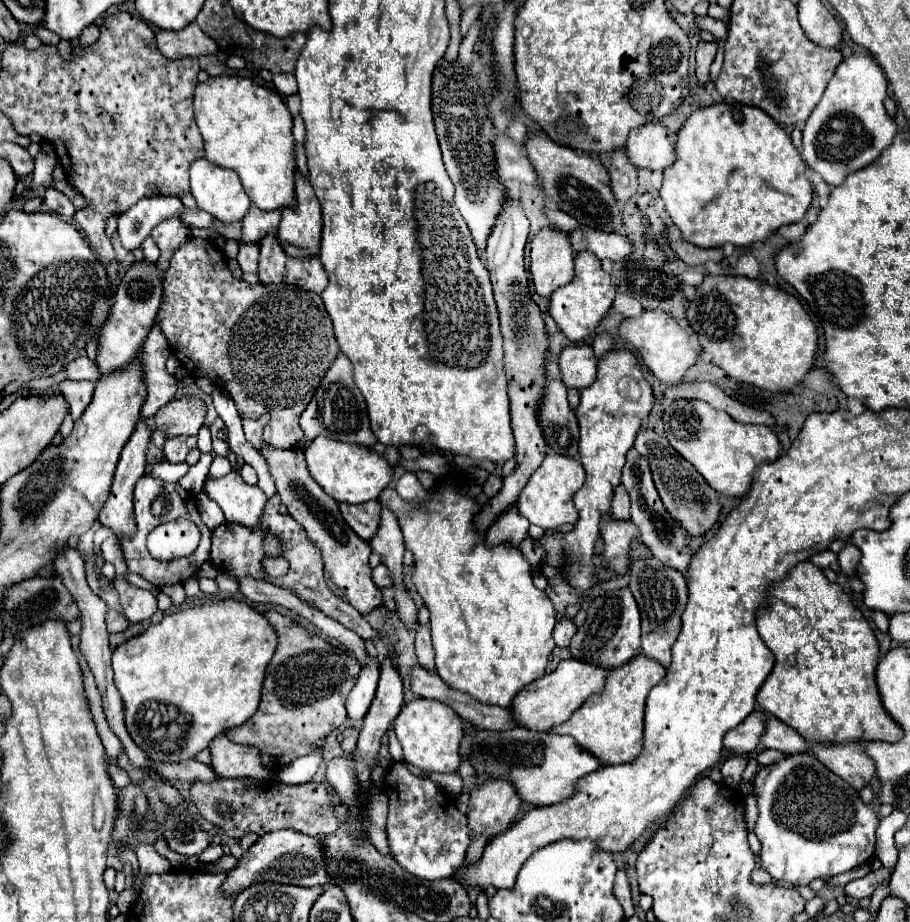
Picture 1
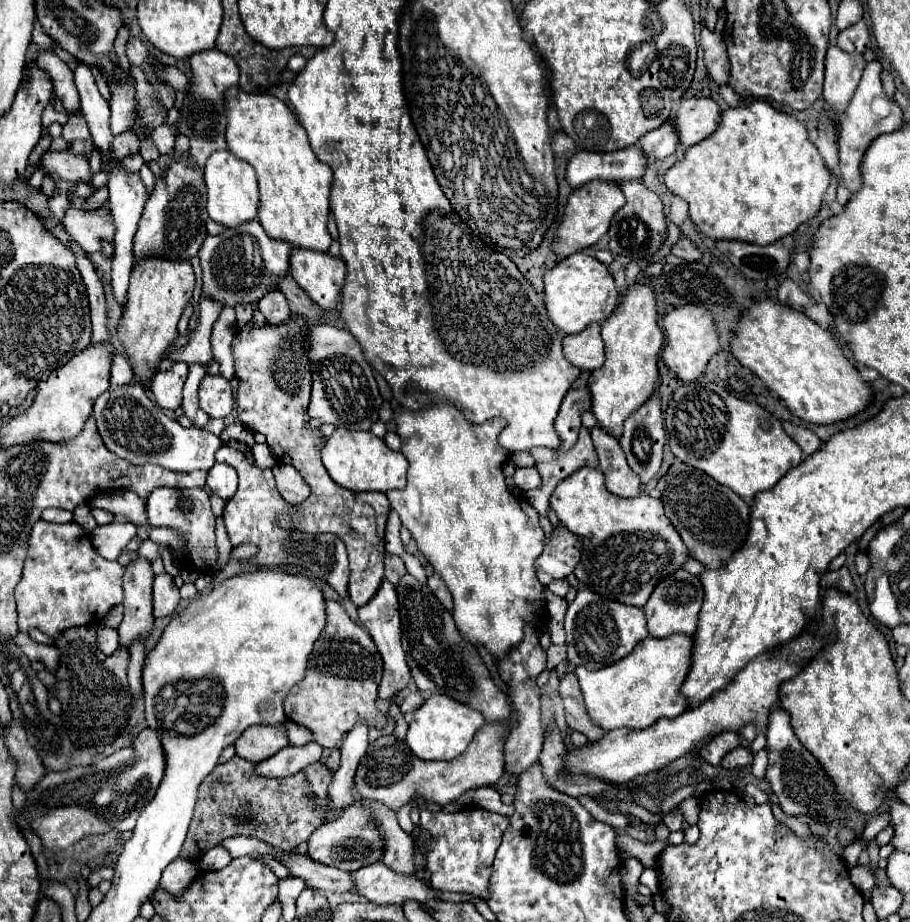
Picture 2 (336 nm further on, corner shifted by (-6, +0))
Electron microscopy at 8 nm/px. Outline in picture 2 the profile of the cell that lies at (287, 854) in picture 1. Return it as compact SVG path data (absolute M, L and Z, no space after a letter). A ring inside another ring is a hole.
M348 807L338 819L334 821L326 821L322 827L318 827L308 843L308 851L306 855L322 865L330 865L342 871L356 871L358 867L366 867L370 863L376 863L376 859L380 861L382 857L382 841L378 837L378 831L372 827L370 823L370 813L364 807Z

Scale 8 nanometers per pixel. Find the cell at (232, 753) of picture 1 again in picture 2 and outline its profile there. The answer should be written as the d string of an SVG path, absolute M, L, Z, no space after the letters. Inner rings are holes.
M286 723L280 725L254 725L248 727L238 741L234 743L236 755L250 761L250 763L260 763L280 749L288 747L288 737L286 737Z

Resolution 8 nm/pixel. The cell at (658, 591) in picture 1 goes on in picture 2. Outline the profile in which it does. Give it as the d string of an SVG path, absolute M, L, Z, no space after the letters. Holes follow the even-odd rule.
M678 569L674 575L668 575L662 583L658 583L658 587L654 587L648 603L644 605L650 635L658 637L658 639L666 639L666 637L672 637L678 633L692 637L696 631L702 599L704 599L704 591L702 591L702 585L696 575L692 575L684 569Z

